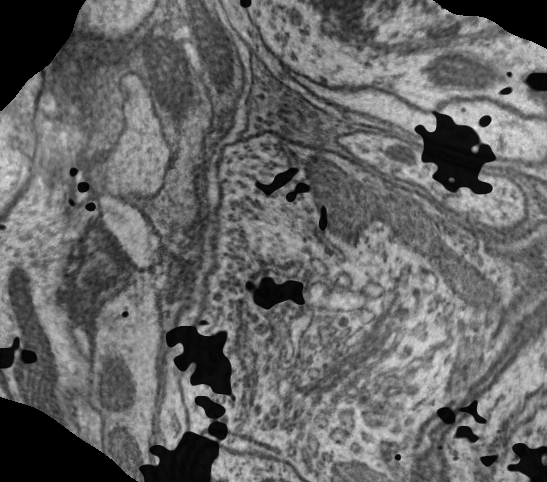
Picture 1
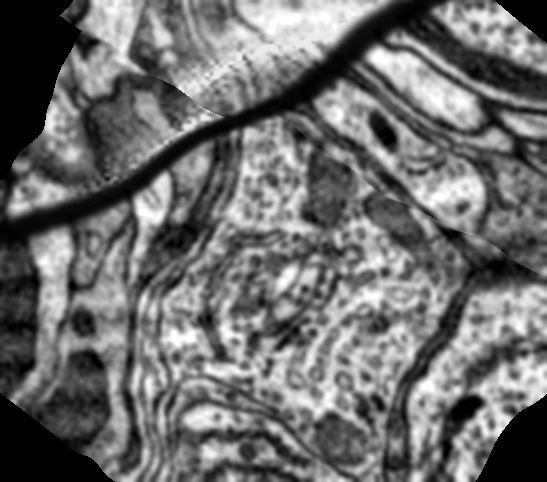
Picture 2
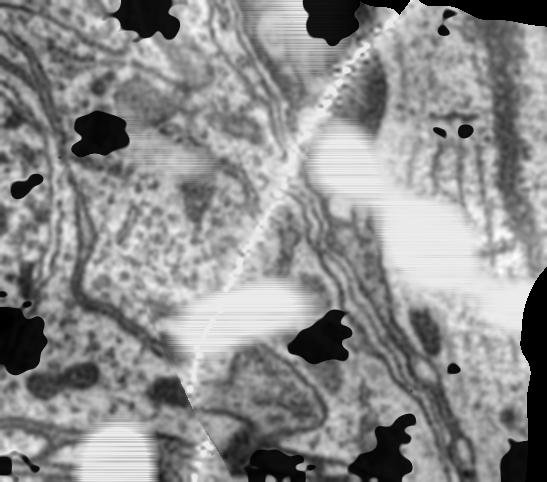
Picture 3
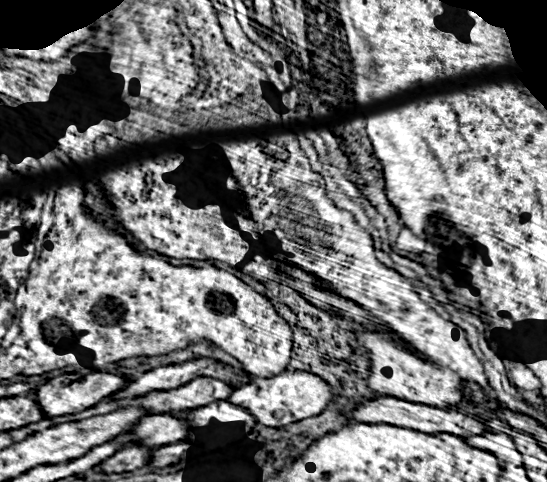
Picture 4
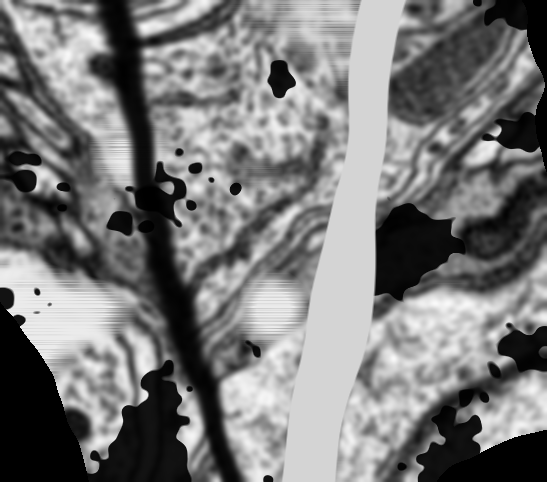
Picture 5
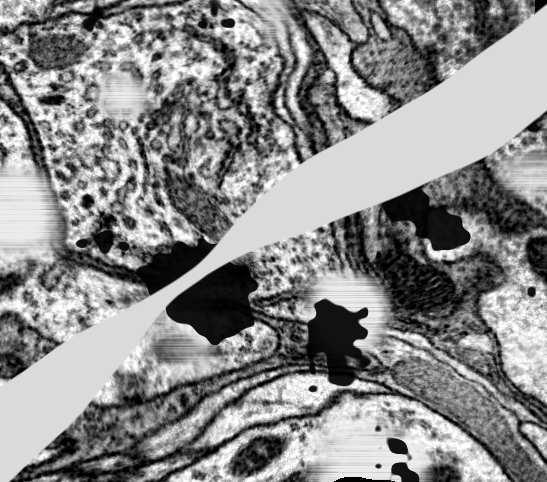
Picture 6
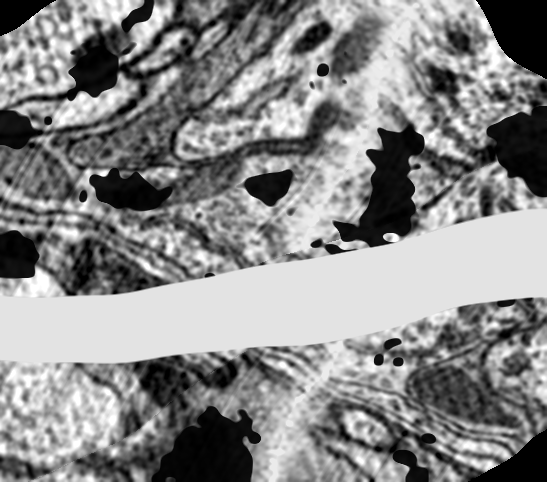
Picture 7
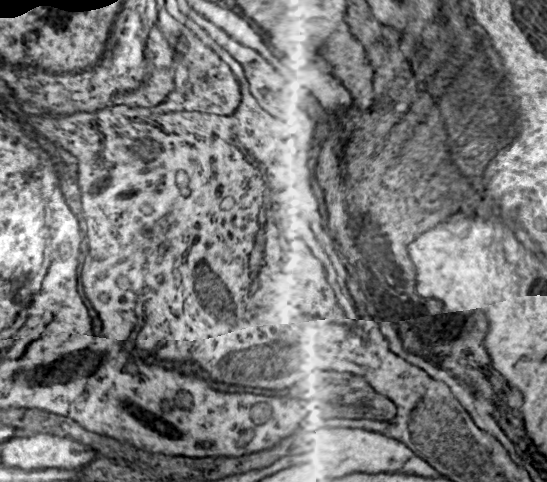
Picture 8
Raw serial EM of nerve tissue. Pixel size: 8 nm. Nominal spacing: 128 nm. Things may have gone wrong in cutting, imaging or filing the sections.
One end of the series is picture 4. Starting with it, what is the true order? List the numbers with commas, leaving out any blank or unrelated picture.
4, 3, 5, 7, 8, 6, 2, 1

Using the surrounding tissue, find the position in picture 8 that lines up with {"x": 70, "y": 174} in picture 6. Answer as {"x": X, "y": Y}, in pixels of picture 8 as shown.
{"x": 101, "y": 280}

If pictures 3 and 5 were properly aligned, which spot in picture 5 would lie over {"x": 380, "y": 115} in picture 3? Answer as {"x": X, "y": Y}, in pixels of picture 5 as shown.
{"x": 495, "y": 259}

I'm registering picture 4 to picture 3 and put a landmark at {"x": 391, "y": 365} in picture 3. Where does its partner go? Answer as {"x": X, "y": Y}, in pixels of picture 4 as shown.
{"x": 415, "y": 299}

